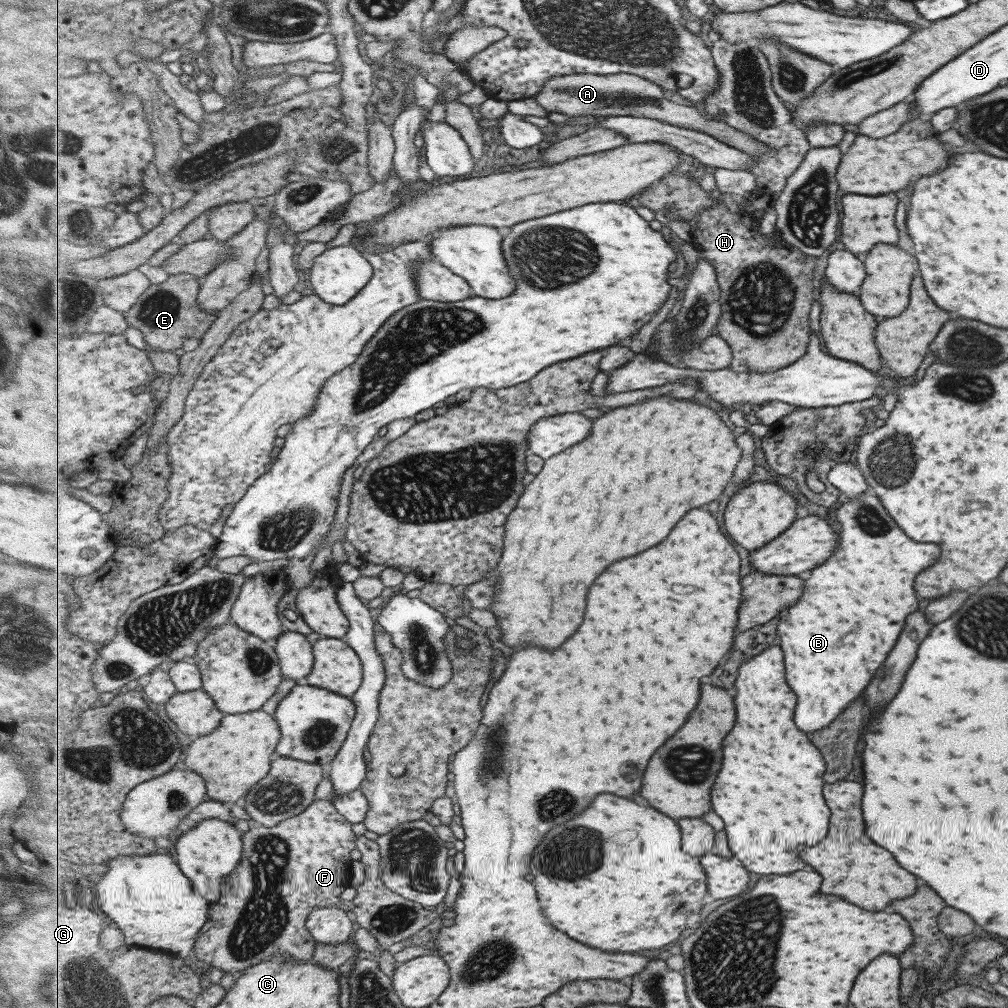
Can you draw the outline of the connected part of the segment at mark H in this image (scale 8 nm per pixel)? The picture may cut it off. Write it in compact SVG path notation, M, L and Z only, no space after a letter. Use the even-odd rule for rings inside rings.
M715 203L700 214L696 228L691 231L696 249L717 270L723 309L717 334L734 350L734 362L730 369L742 373L759 370L769 373L805 356L811 336L809 312L815 302L815 257L787 245L777 232L761 234L759 224L760 220L752 213L731 212L724 203Z

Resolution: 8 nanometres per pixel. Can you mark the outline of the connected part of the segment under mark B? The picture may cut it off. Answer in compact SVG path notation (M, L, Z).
M870 490L861 492L857 498L849 498L847 502L841 504L834 510L835 520L839 522L839 540L843 540L843 546L839 544L839 554L835 554L835 558L831 558L831 562L827 562L827 566L819 566L819 570L813 570L811 572L811 578L807 580L807 594L803 596L803 602L799 602L799 606L791 608L787 612L787 616L781 620L779 624L779 634L781 634L781 646L783 650L787 650L787 678L791 678L791 686L795 686L797 694L799 694L799 714L795 714L795 720L797 720L797 726L807 732L807 734L813 734L825 726L829 726L829 722L833 722L851 702L849 700L855 700L869 682L865 682L865 672L873 674L881 662L885 660L887 652L893 648L903 624L905 624L905 618L907 614L915 612L917 610L917 600L915 600L915 592L913 592L913 580L915 576L925 570L927 566L935 564L937 558L939 558L939 548L935 544L915 544L911 542L895 524L894 520L889 518L887 511L882 507L878 497Z

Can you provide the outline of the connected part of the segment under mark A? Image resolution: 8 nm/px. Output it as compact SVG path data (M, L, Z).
M567 74L567 76L553 76L549 82L545 82L543 90L533 96L533 99L548 113L560 112L573 118L584 115L604 116L634 116L653 118L667 121L673 125L697 130L713 136L716 140L734 146L743 152L767 154L773 147L756 140L751 134L736 130L733 126L719 119L708 119L697 108L674 104L663 96L664 88L635 74Z

